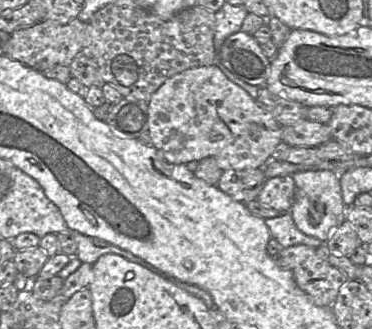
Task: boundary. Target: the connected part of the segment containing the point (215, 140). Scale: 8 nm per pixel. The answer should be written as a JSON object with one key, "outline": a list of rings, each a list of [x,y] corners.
{"outline":[[[217,65],[202,66],[187,69],[168,78],[152,95],[148,102],[148,133],[153,146],[162,154],[165,162],[173,165],[187,164],[191,161],[201,161],[207,157],[215,157],[219,167],[227,170],[247,170],[263,168],[270,160],[276,146],[282,142],[282,126],[273,116],[263,110],[244,89],[230,81]]]}

